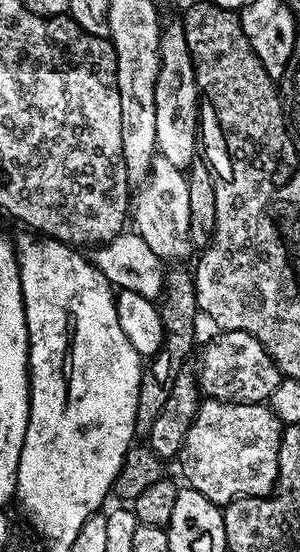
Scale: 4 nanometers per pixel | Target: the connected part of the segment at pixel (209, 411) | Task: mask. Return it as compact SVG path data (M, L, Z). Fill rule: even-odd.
M205 398L178 456L187 486L217 505L272 494L280 476L281 434L282 422L271 406Z

